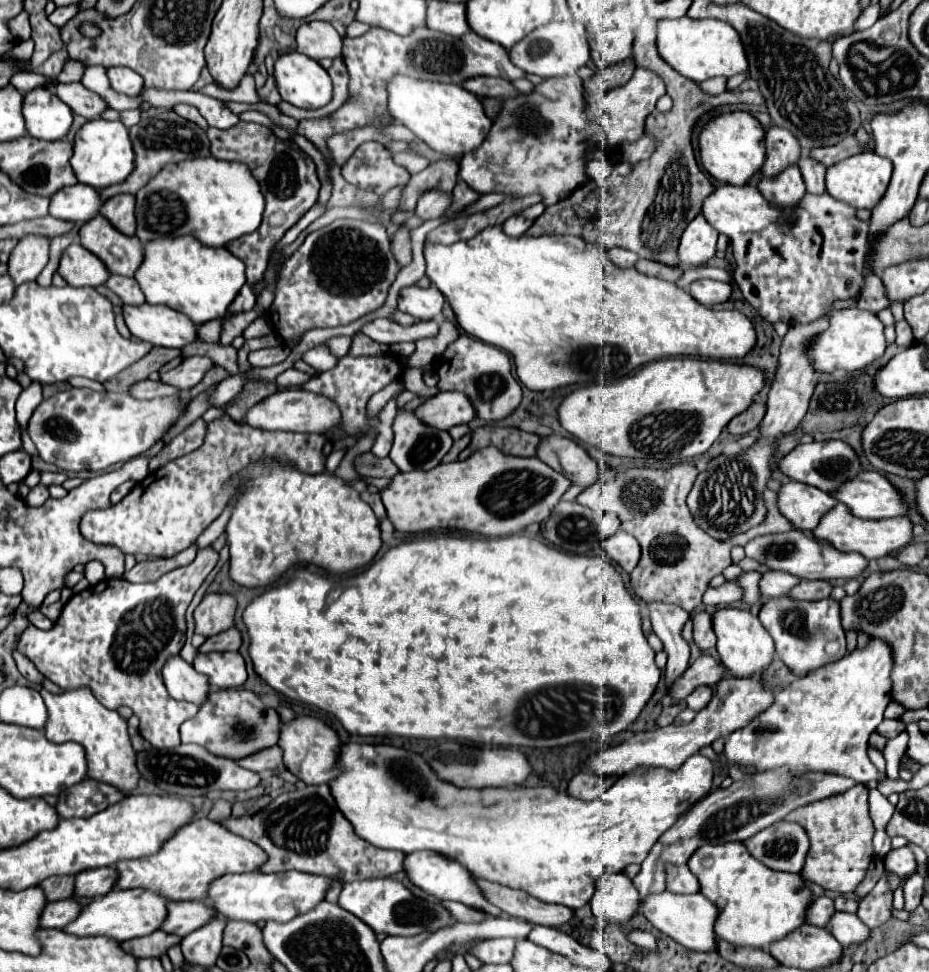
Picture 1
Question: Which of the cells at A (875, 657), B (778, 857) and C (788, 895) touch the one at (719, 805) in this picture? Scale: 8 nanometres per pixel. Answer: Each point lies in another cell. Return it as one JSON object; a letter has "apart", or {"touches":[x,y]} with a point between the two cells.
{"A":{"touches":[826,773]},"B":{"touches":[761,829]},"C":{"touches":[713,844]}}

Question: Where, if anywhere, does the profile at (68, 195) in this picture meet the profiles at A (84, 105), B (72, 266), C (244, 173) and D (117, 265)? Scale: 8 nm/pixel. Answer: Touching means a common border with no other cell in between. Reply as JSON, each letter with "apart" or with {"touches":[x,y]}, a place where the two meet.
{"A":"apart","B":"apart","C":"apart","D":{"touches":[91,219]}}

